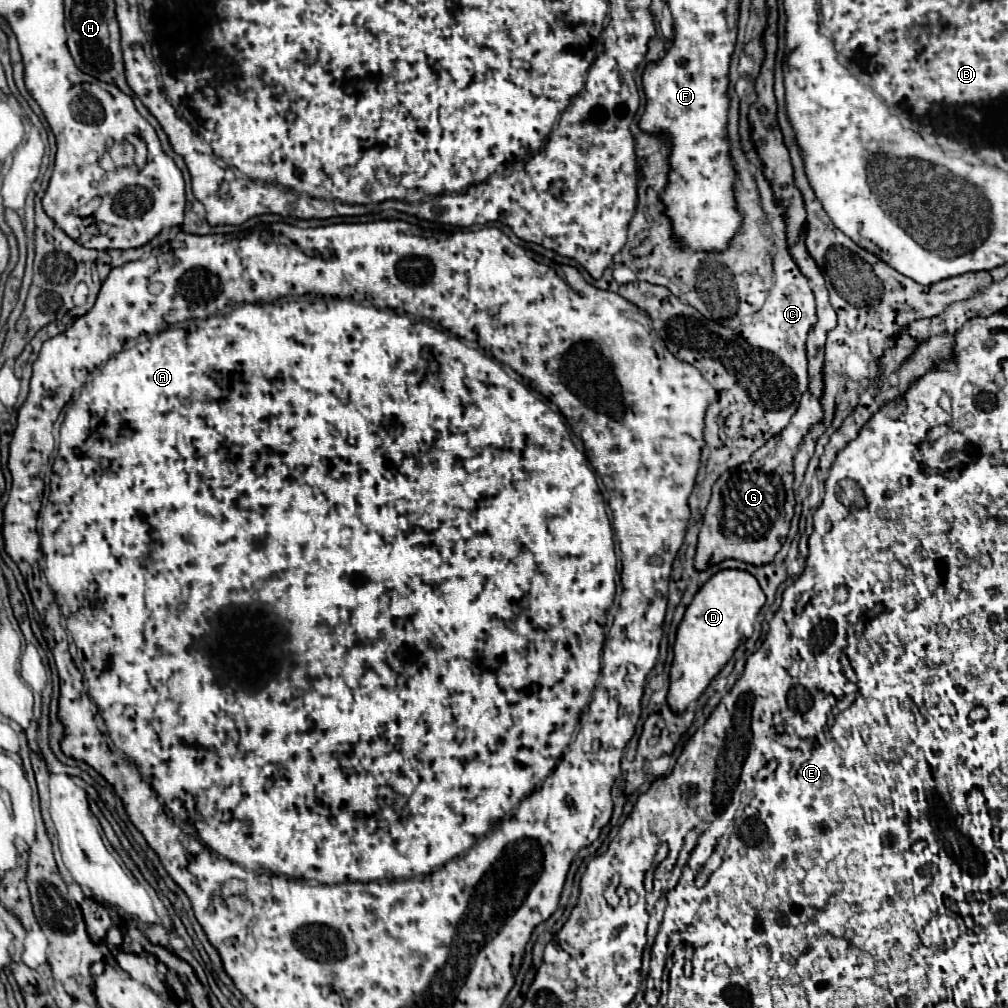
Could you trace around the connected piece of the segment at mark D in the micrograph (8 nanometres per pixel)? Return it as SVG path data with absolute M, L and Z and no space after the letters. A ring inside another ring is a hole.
M722 569L700 587L676 633L668 691L670 707L674 707L674 711L684 711L704 693L714 675L730 661L736 647L752 635L756 615L764 603L766 595L758 579L744 569Z

